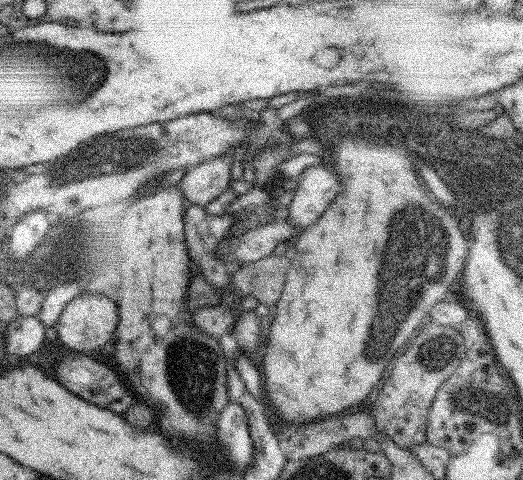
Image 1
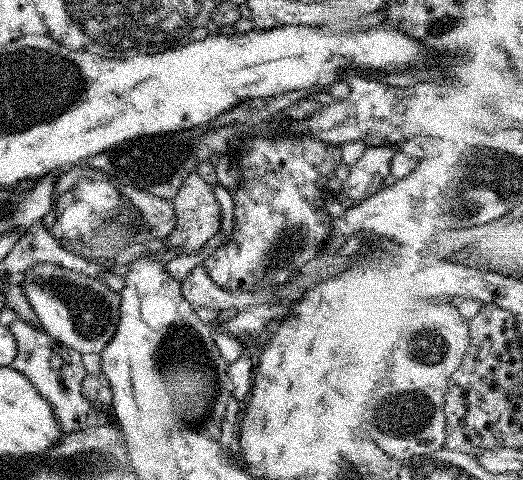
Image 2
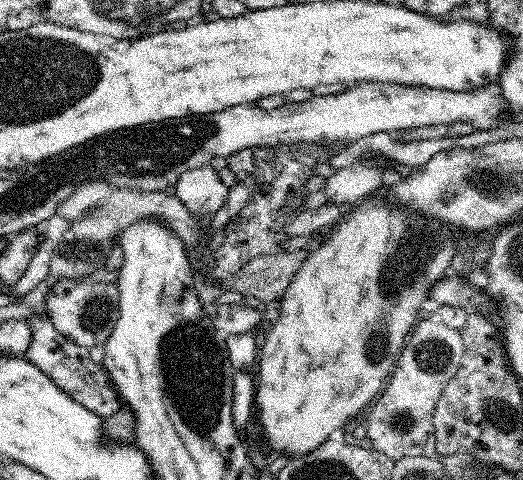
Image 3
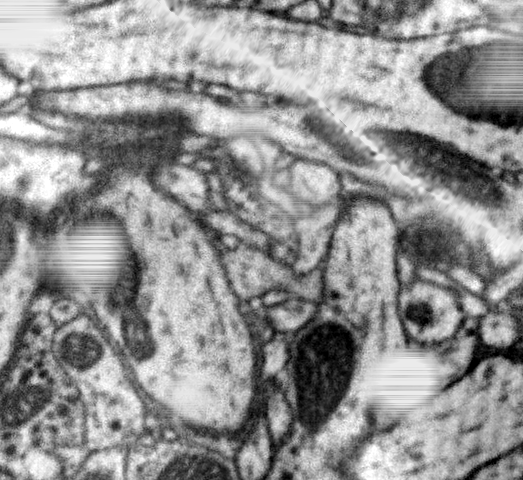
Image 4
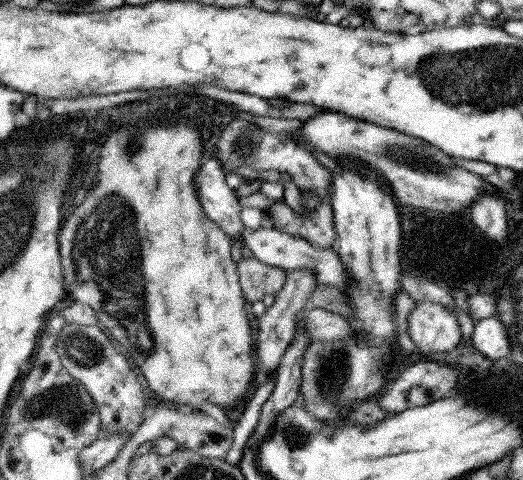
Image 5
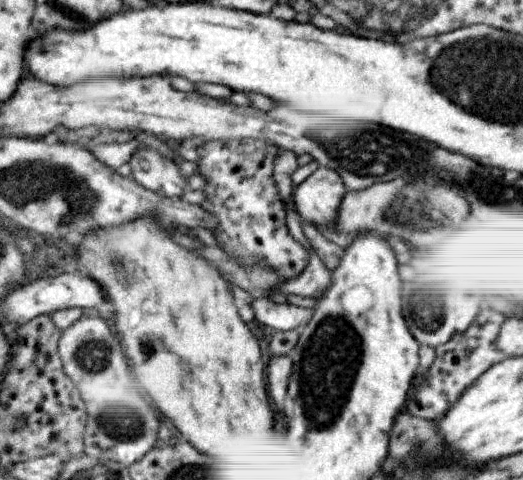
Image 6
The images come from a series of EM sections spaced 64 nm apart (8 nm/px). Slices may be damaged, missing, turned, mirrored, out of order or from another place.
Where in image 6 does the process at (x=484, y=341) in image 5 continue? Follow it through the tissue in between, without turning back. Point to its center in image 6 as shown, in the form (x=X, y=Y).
(x=516, y=337)

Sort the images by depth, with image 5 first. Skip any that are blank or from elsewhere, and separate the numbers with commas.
5, 1, 4, 3, 6, 2

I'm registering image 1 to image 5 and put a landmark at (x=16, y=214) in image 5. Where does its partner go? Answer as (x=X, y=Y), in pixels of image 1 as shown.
(x=506, y=214)

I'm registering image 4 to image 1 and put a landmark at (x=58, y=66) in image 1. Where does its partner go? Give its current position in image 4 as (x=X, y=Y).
(x=471, y=71)

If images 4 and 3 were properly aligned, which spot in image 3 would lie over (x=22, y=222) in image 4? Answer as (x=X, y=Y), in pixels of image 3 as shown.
(x=493, y=227)

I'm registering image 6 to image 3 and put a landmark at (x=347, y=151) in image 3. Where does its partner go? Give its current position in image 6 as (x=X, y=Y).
(x=175, y=151)

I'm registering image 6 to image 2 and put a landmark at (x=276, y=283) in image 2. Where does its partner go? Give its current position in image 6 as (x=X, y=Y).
(x=242, y=273)

